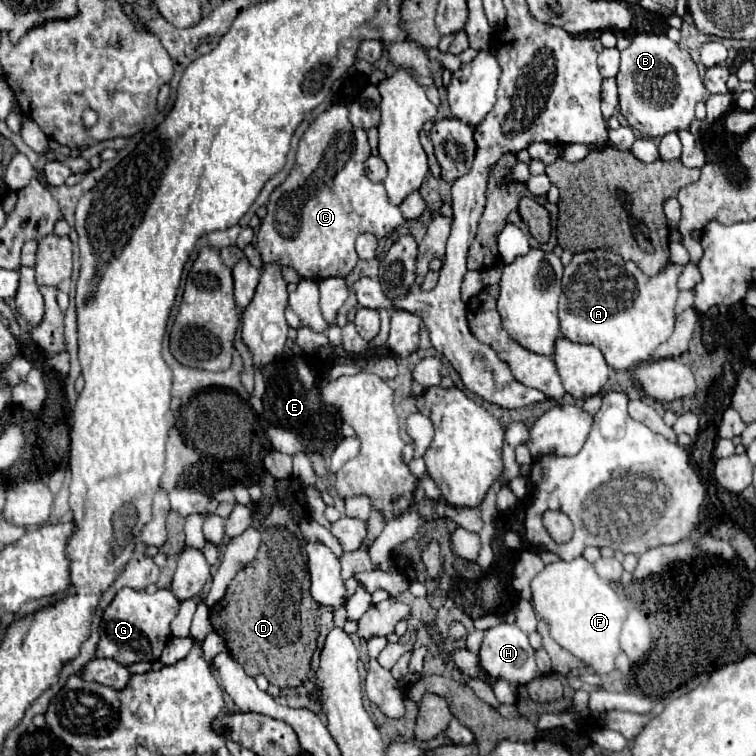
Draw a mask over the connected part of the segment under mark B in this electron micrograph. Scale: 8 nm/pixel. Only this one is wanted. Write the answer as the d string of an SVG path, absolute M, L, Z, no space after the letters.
M640 33L620 53L620 71L616 75L620 113L632 129L648 137L662 137L670 131L682 131L692 125L694 107L706 101L708 89L698 75L698 67L690 53L666 35Z

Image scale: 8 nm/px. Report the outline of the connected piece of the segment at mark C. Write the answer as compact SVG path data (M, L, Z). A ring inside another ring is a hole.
M332 105L328 111L324 111L312 121L312 125L298 143L296 165L292 167L286 181L272 191L266 217L262 219L262 225L258 229L256 249L260 251L264 263L280 263L292 267L300 279L322 281L328 277L344 277L354 269L358 261L354 241L360 233L372 233L380 239L392 233L394 227L406 223L400 209L390 205L384 185L372 183L364 175L364 165L362 169L352 169L352 163L364 163L360 159L352 161L352 147L356 147L352 145L352 137L358 137L358 141L364 141L364 147L368 147L366 131L352 129L352 123L348 121L348 109L344 105Z

